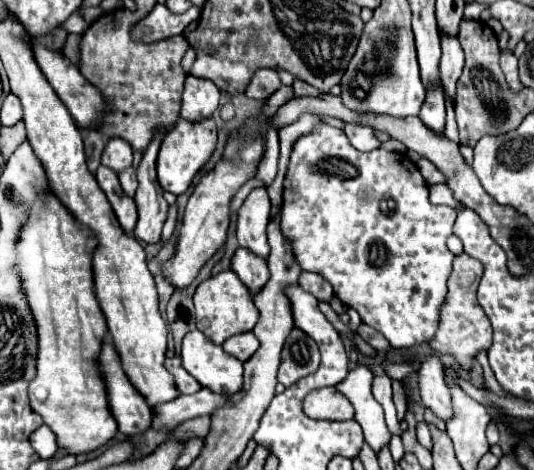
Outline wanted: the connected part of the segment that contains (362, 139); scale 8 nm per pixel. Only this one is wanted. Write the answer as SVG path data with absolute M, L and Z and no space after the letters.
M346 123L344 127L346 137L350 139L350 145L358 151L372 151L376 147L380 147L380 141L376 139L376 131L368 125L354 125L354 123Z

